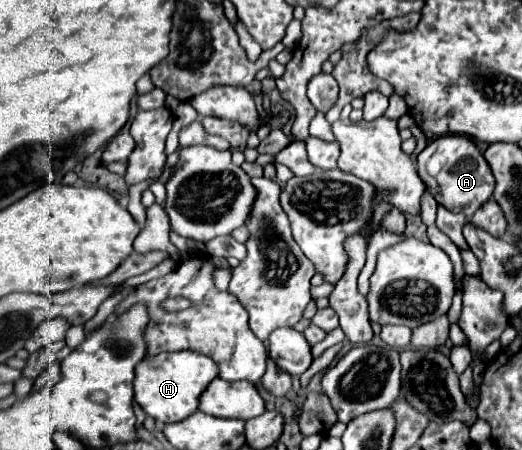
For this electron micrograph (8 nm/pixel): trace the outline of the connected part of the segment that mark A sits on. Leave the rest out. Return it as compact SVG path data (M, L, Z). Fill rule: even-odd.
M447 134L429 142L417 156L417 174L437 204L451 208L451 212L463 212L467 218L471 218L475 210L491 198L495 188L495 178L485 156L467 136Z

